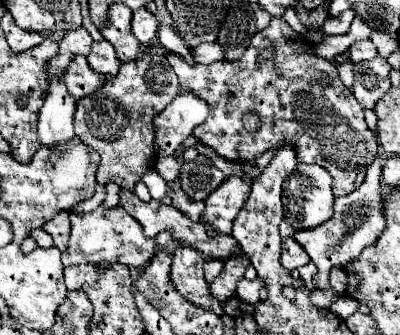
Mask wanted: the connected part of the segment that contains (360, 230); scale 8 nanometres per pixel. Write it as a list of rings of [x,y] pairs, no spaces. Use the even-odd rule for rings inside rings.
[[[376,165],[370,167],[364,183],[356,191],[334,199],[334,213],[328,221],[324,221],[314,229],[300,229],[294,233],[294,241],[302,245],[302,249],[310,255],[312,263],[318,267],[318,275],[314,281],[320,289],[328,287],[328,273],[332,267],[344,267],[348,261],[352,261],[352,257],[358,257],[360,251],[364,251],[364,247],[372,245],[378,233],[384,231],[382,195],[380,195],[380,187],[376,185],[380,173],[382,173],[380,167]]]

